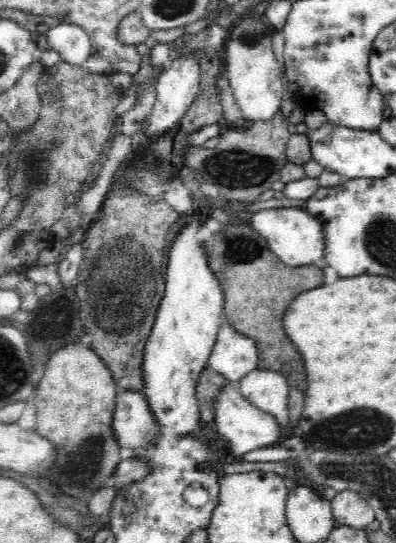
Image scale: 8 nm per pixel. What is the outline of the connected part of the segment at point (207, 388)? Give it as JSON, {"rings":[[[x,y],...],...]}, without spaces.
{"rings":[[[208,365],[201,369],[200,377],[195,385],[194,396],[196,398],[199,415],[202,422],[211,422],[215,419],[215,394],[218,389],[225,385],[227,380],[217,374]]]}

